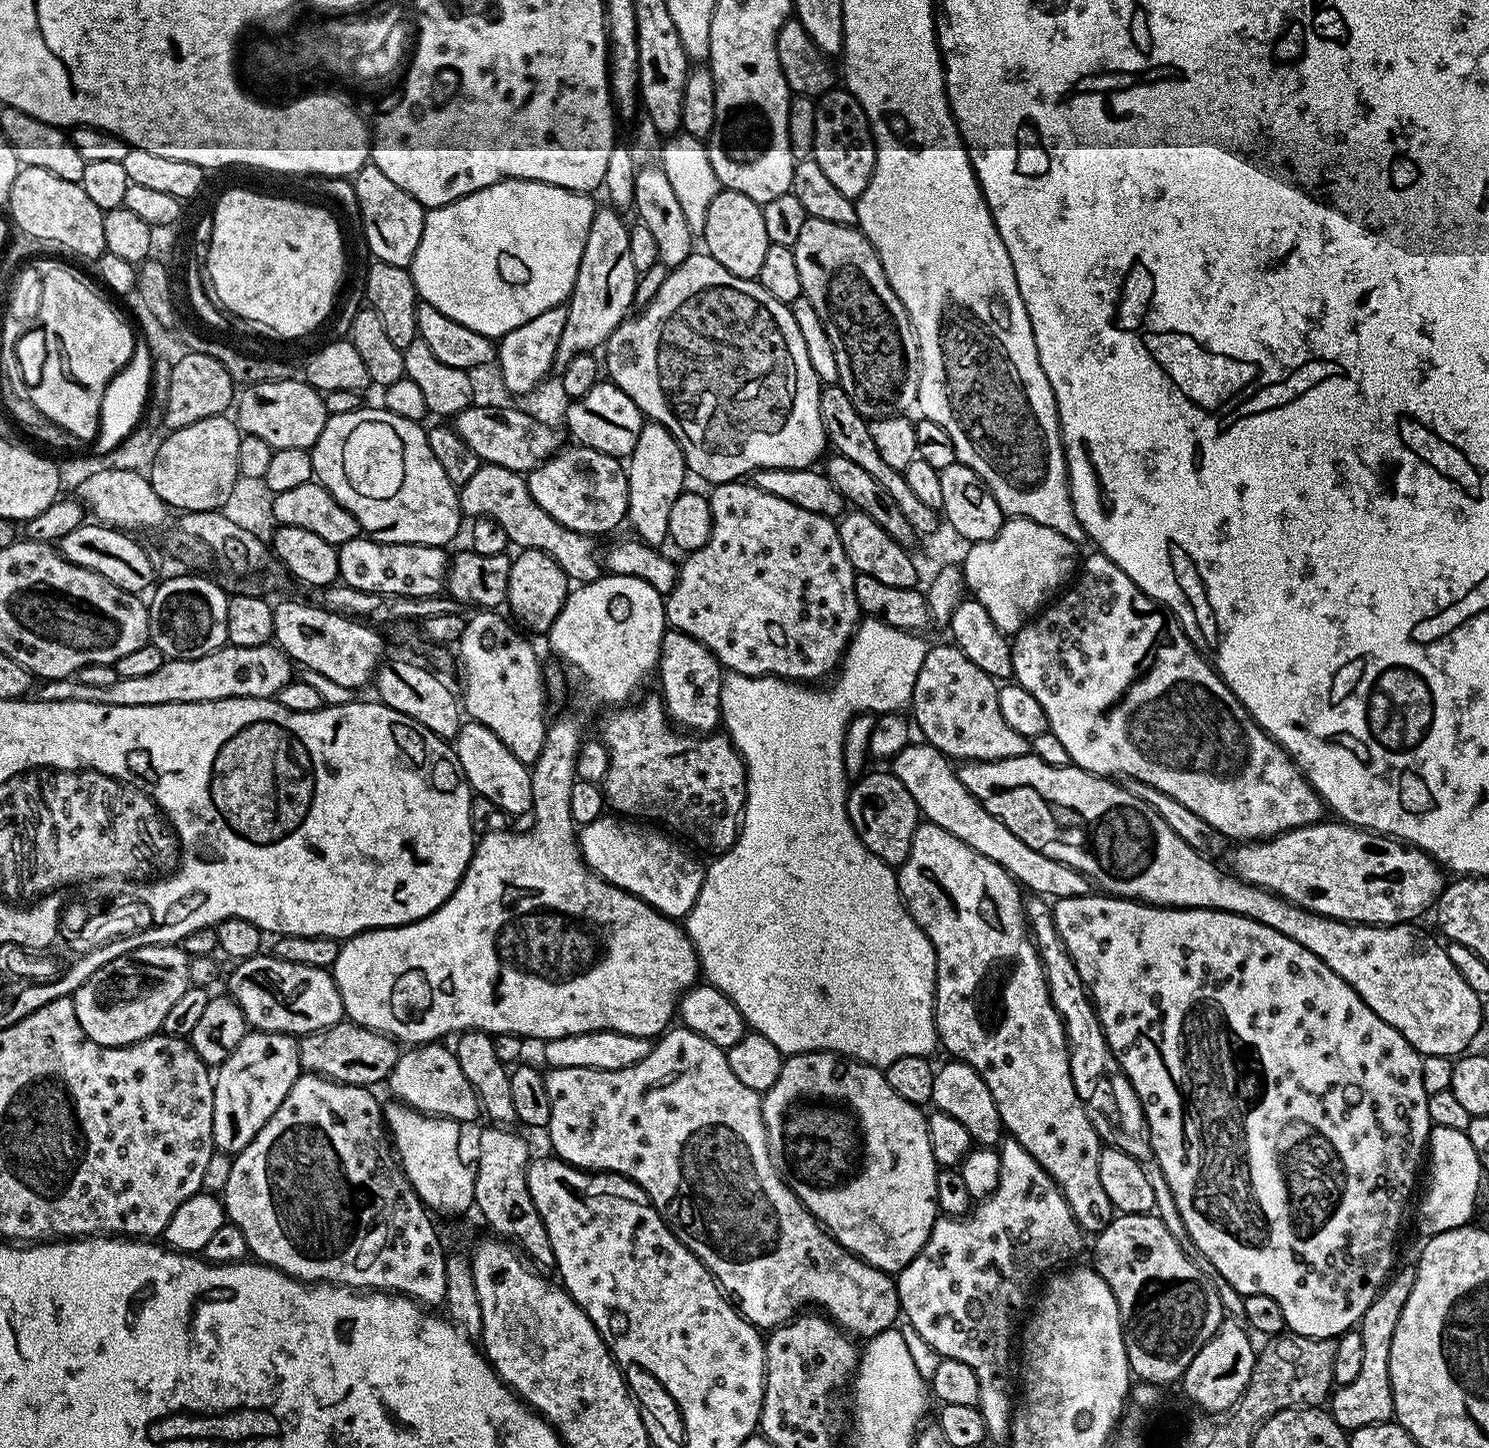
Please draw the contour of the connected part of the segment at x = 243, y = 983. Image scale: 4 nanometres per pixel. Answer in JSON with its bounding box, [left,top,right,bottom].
[227,954,345,1038]

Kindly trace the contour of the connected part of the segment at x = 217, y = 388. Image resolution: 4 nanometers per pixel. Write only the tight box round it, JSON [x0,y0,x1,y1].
[163,351,237,430]

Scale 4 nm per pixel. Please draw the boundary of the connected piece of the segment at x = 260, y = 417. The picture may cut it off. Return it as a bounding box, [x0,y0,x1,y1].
[234,378,328,450]

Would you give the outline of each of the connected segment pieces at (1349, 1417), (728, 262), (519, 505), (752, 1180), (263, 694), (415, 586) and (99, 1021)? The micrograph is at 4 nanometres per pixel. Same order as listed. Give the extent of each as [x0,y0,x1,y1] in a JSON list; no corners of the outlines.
[[1330,1267,1415,1430],[702,190,770,280],[458,463,602,582],[544,1026,901,1338],[35,643,293,706],[339,538,450,596],[71,942,190,1048]]

